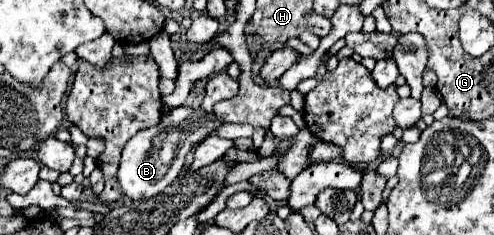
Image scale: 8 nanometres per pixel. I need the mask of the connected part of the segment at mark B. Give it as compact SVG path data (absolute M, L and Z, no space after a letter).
M174 107L168 115L160 119L158 125L142 129L136 133L122 151L122 161L118 169L118 181L132 201L150 199L162 193L180 173L188 151L194 145L200 145L212 131L216 131L222 121L214 113L206 113L202 107Z

